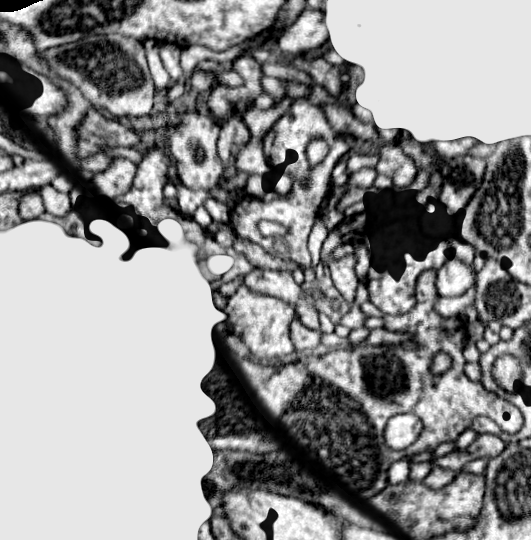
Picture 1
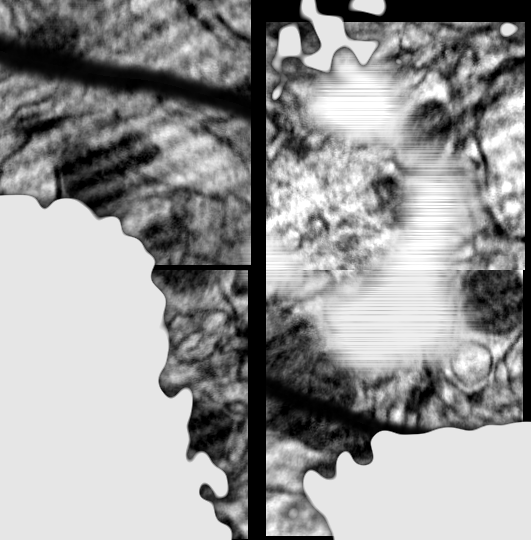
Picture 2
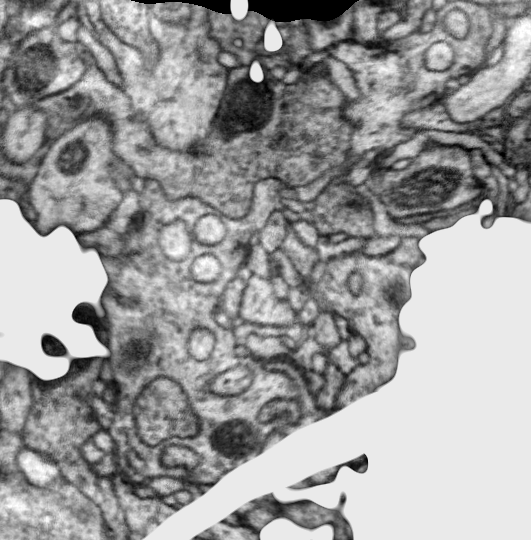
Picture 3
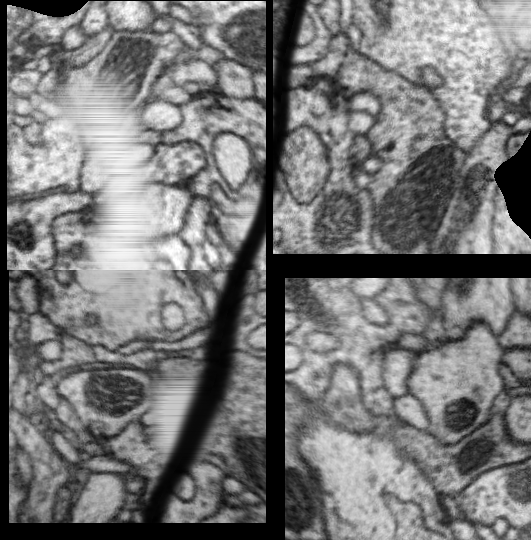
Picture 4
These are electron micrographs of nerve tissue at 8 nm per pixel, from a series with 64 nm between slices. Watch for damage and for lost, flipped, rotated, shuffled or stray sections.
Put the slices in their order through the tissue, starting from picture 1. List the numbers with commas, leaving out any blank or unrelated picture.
1, 2, 4, 3

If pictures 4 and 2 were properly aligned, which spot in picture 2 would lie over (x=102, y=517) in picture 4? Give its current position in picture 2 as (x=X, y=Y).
(x=293, y=101)

